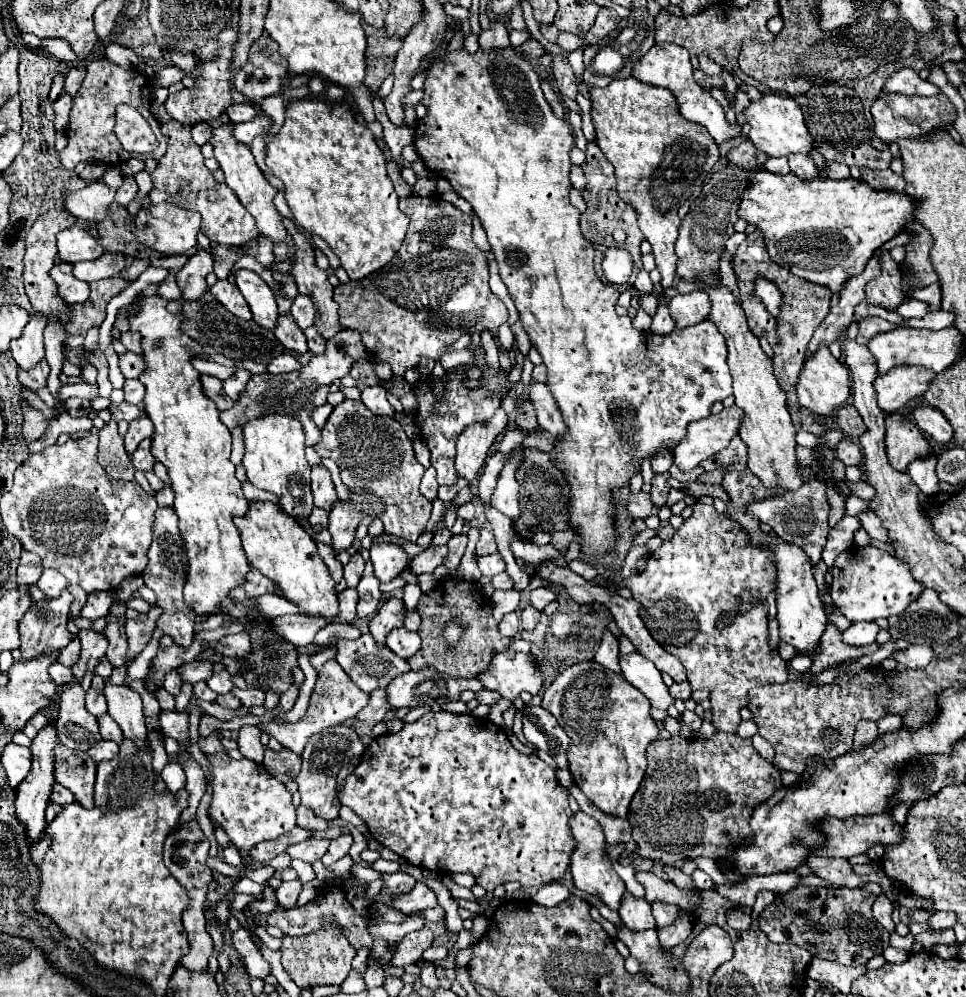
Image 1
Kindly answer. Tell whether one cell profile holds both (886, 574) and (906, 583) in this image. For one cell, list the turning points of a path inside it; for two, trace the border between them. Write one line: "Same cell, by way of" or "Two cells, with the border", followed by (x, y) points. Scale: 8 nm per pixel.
Same cell, by way of (895, 578)

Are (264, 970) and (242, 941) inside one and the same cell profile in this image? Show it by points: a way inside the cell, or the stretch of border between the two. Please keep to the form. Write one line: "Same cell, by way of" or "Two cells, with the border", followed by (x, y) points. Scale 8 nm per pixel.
Same cell, by way of (252, 956)

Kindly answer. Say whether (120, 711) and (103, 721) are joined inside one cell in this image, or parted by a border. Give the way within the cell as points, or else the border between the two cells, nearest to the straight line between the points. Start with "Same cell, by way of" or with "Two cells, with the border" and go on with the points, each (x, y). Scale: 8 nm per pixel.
Two cells, with the border (107, 713), (120, 726), (125, 739)

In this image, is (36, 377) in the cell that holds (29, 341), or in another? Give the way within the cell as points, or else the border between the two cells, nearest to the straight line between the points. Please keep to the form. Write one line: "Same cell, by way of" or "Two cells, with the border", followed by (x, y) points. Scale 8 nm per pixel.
Two cells, with the border (19, 368), (22, 368), (22, 370), (34, 369), (34, 366), (37, 366), (38, 362), (43, 361), (43, 359), (45, 358)

